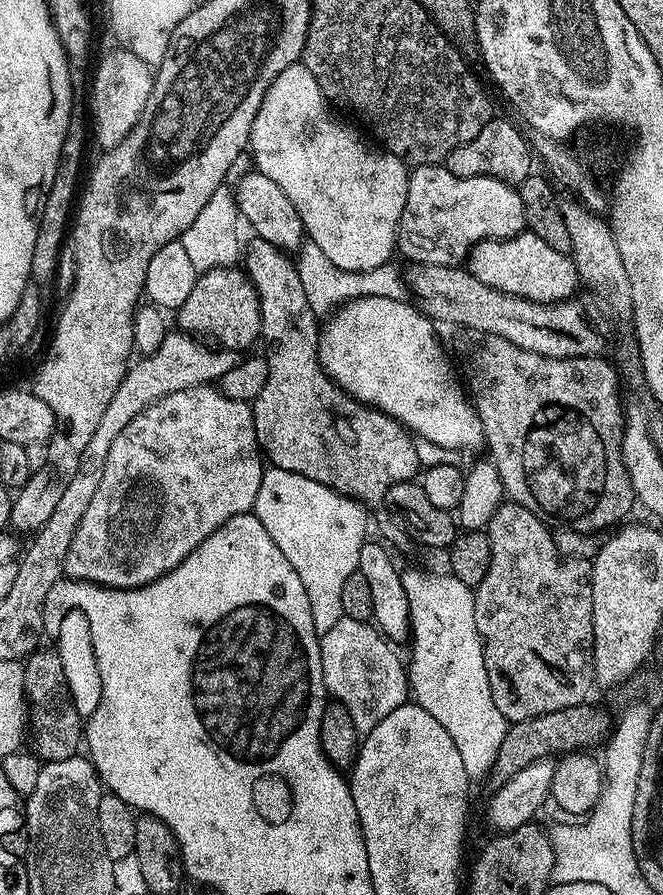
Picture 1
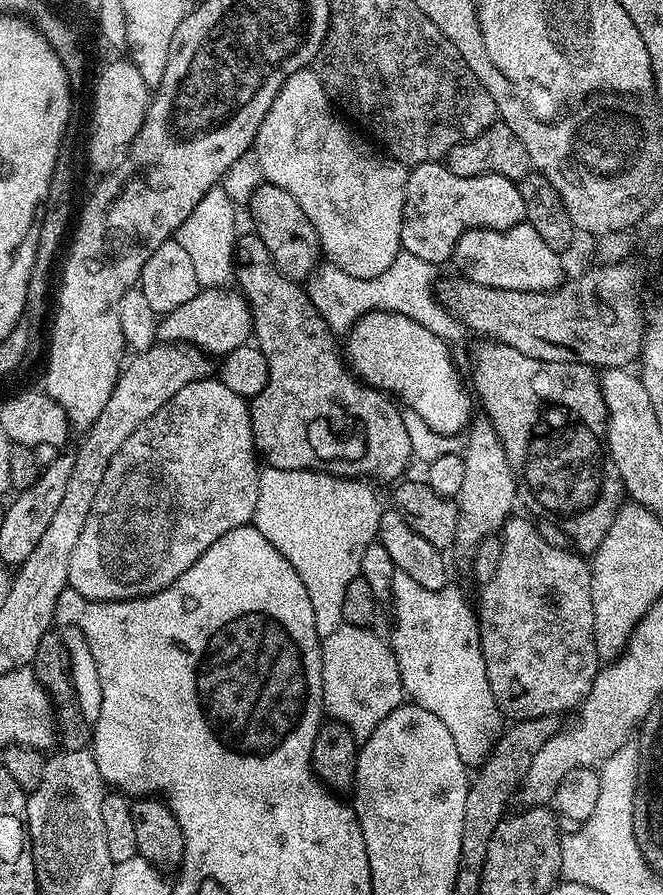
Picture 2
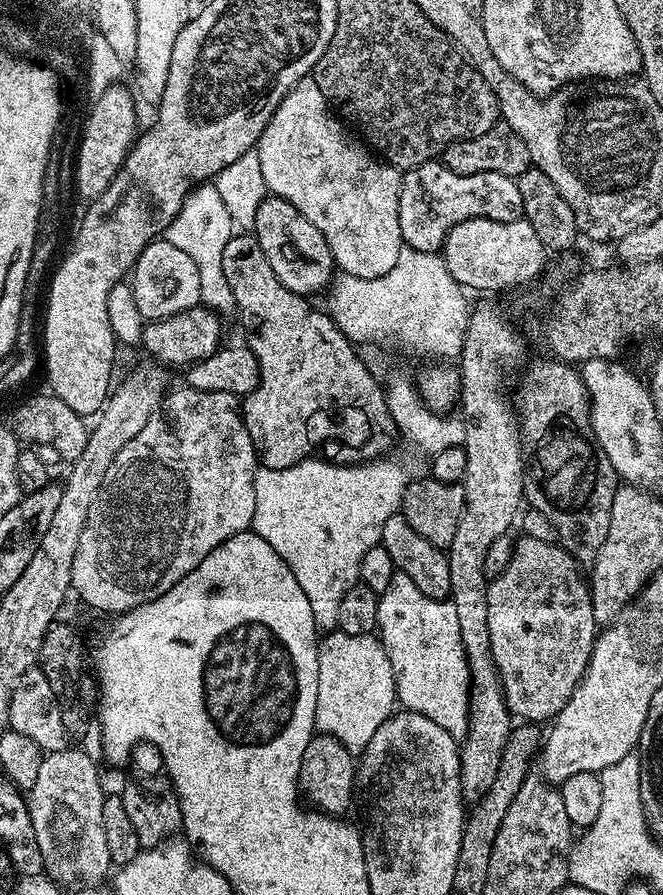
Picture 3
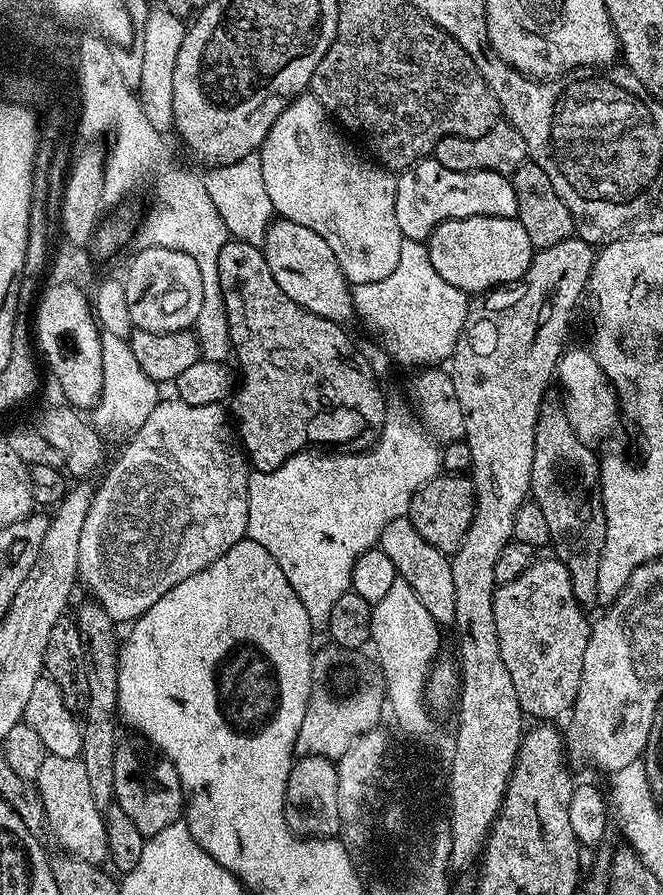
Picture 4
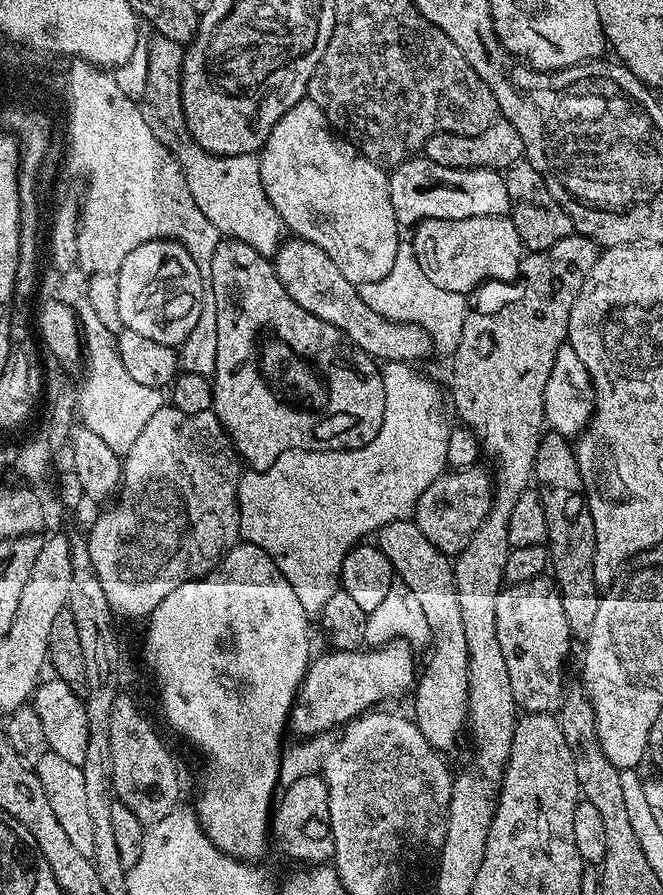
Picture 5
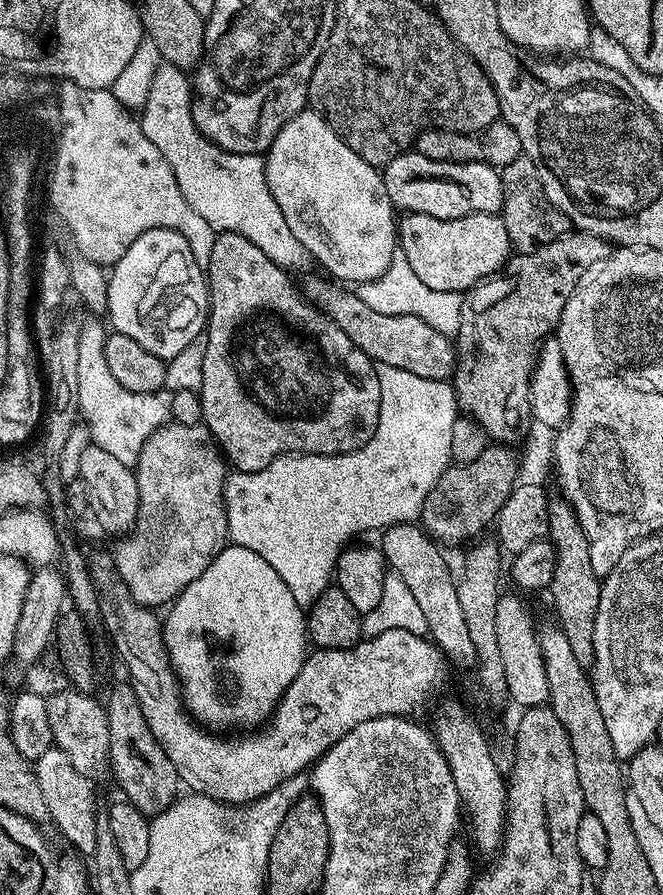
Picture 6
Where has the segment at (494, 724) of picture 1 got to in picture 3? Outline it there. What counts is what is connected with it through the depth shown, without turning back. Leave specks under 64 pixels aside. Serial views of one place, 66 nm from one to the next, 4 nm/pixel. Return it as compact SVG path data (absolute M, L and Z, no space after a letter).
M393 571L390 582L386 586L386 590L379 593L378 596L378 618L376 619L376 627L378 629L378 639L384 645L386 654L390 658L390 666L396 675L396 699L405 709L411 710L417 716L425 716L430 718L430 722L438 722L438 726L442 726L442 730L446 730L446 734L450 734L458 742L463 741L468 735L468 726L470 721L470 689L473 687L472 669L468 663L468 651L464 649L464 630L460 626L458 618L458 610L452 604L451 599L435 600L426 594L422 594L422 590L418 590L418 586L414 586L414 582L410 582L410 578L406 578L406 574Z

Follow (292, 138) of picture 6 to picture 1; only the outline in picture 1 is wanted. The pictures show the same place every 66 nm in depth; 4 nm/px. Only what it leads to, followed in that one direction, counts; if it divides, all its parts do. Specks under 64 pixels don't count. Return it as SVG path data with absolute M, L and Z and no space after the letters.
M297 62L286 66L284 70L272 82L266 90L266 94L262 98L262 104L258 106L258 114L254 114L254 126L248 135L248 143L250 145L250 153L252 152L252 160L255 171L266 174L266 178L270 178L270 182L278 185L278 190L282 190L282 194L286 194L286 198L290 198L290 202L294 202L294 210L302 218L304 223L304 231L307 239L314 242L314 246L319 246L322 254L326 254L326 258L330 258L330 262L334 262L334 266L338 266L347 272L373 272L376 268L383 268L389 262L392 252L398 248L398 233L400 231L400 219L402 218L402 210L406 206L406 194L408 193L408 178L410 175L409 165L405 164L392 152L377 150L371 152L368 144L351 128L348 124L343 124L334 111L333 105L322 94L322 86L318 86L318 82L314 78L314 74L310 74L310 70L302 62Z

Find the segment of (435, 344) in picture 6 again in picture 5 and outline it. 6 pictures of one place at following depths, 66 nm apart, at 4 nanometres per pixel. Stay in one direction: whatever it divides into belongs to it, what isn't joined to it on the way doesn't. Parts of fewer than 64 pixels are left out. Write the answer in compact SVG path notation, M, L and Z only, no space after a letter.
M285 239L276 248L274 267L276 277L282 282L286 294L290 294L290 298L294 298L294 302L298 302L302 310L310 310L310 314L322 318L322 322L330 322L330 326L339 328L361 353L364 351L365 357L375 358L377 361L380 359L380 362L390 360L416 362L424 352L424 344L426 348L425 333L415 326L395 324L392 320L386 320L374 310L370 310L370 306L362 302L357 285L342 278L342 270L334 266L326 250L322 250L310 240L288 239L292 240Z

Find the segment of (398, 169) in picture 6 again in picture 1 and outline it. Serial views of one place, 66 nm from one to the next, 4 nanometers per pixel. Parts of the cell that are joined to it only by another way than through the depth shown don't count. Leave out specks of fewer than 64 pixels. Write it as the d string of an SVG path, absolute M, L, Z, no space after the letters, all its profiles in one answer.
M422 164L411 169L406 206L398 233L399 255L418 264L460 266L481 241L509 240L525 231L519 191L494 178L458 178L446 166Z

